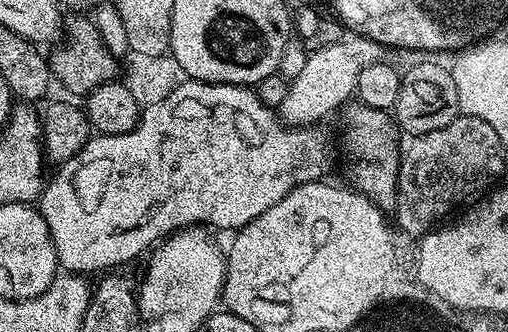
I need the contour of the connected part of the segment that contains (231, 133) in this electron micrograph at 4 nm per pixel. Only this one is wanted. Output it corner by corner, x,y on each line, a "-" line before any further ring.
192,79
185,80
181,86
175,88
175,91
171,92
171,95
167,99
163,99
162,102
155,103
154,105
146,105
142,108
141,118
137,120
137,125
131,131
126,133
120,133
119,135
111,135
106,133
104,135
93,135
90,136
88,143
78,151
70,161
66,161
64,165
60,166
57,174
48,178
47,184
41,191
39,198
39,208
43,219
47,223
47,231
51,231
51,239
55,243
55,251
57,252
57,264
62,270
70,273
79,273
82,275
90,275
89,273
100,274
102,271
113,271
116,265
125,265
128,261
133,261
137,256
148,254
150,250
154,248
162,239
169,236
171,233
177,232
179,229
186,227
197,227
204,223
206,226
214,227
218,225
221,229
230,229
230,231
236,231
242,229
247,223
251,223
251,219
255,219
259,215
263,215
263,211
267,211
267,207
275,207
275,203
279,203
279,199
283,199
283,195
290,193
295,187
299,187
303,183
308,181
320,181
326,176
325,172
328,171
333,165
333,141
328,137
327,134
321,130
321,127
290,127
281,120
280,116
270,106
264,105
261,102
261,96
258,95
256,88
253,87
242,87
240,85
216,85
210,81
194,81

